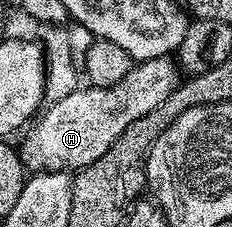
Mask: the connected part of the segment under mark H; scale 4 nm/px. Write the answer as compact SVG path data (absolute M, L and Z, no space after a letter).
M159 56L153 60L139 61L132 67L130 74L126 74L126 78L122 78L122 82L112 88L84 86L61 100L51 101L39 113L35 121L37 124L29 130L24 140L22 159L25 165L29 169L46 172L86 167L90 162L102 158L102 154L114 146L126 126L150 114L150 110L156 106L162 106L162 102L170 98L181 80L177 61L168 56Z

